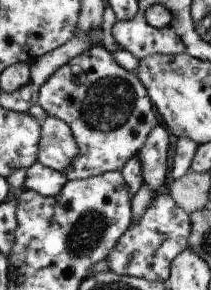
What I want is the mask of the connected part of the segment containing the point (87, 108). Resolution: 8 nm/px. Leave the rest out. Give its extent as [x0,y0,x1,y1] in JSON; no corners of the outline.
[39,43,158,182]

